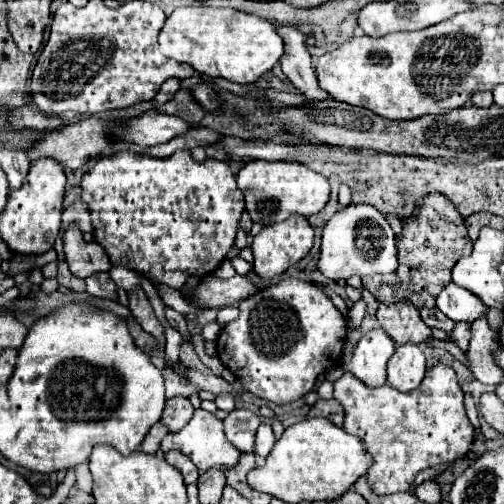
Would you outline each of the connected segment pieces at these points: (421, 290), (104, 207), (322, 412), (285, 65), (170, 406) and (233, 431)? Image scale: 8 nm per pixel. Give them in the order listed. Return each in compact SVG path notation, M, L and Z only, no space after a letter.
M439 192L423 196L421 204L415 206L415 214L403 220L403 230L395 238L399 266L393 274L363 276L363 288L367 288L379 302L409 300L415 308L435 308L437 294L451 282L451 268L459 258L469 256L473 242L467 234L465 222L459 216L453 202Z
M135 152L103 156L89 172L83 174L81 188L81 198L91 212L95 242L105 248L111 264L133 268L145 278L163 282L177 290L191 274L205 276L219 268L235 242L239 218L245 210L243 194L239 192L237 180L227 162L207 158L203 164L197 164L185 152L173 154L169 158L153 158Z
M319 398L319 400L311 406L309 416L311 416L311 418L315 418L315 416L323 416L323 418L327 418L327 420L333 420L333 424L343 426L345 412L343 412L341 404L339 404L335 398L331 398L331 400L321 400L321 398Z
M281 26L277 32L285 40L285 54L281 56L281 68L291 84L310 101L322 101L329 95L317 86L317 76L311 56L305 48L305 36L293 26Z
M175 396L167 400L161 422L169 428L169 432L177 432L191 420L191 416L193 416L191 402L183 396Z
M235 408L225 420L225 436L227 440L239 448L241 452L253 452L253 444L255 444L255 432L257 426L261 424L261 418L257 414L253 414L251 410L245 408Z

